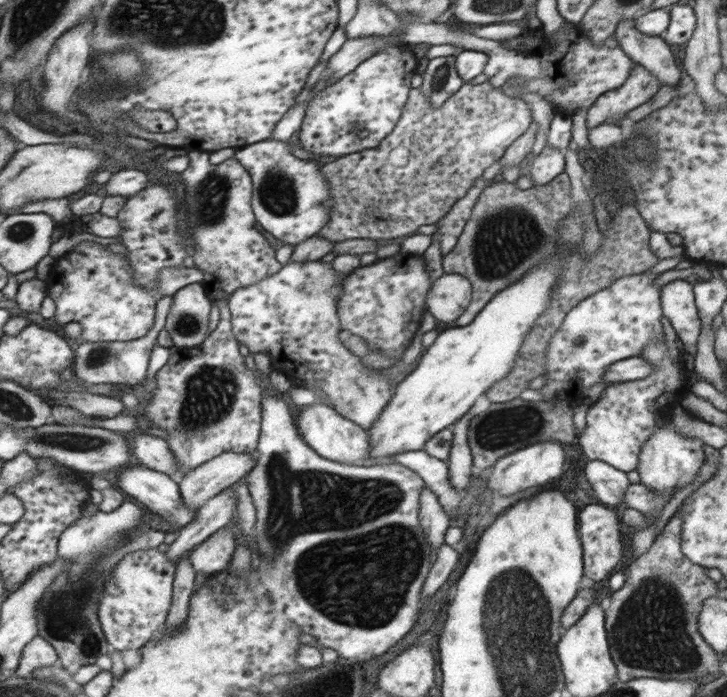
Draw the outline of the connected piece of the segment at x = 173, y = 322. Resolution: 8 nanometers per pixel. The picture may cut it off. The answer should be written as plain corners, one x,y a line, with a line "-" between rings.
201,283
189,284
172,297
165,329
170,334
174,347
184,350
198,348
209,336
212,300

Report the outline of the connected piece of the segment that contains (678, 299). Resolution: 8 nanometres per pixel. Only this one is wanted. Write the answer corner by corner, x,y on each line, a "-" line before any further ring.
676,279
664,285
661,288
661,307
663,315
684,343
684,353
691,358
697,351
696,342
702,327
692,284
684,279

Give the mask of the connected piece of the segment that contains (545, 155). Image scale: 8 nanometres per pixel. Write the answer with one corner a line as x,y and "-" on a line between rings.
546,145
540,154
534,156
529,174
534,185
545,185
564,172
564,155
560,149

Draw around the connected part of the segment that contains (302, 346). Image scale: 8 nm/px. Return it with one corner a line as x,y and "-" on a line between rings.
321,260
306,263
290,263
282,266
276,275
262,279
252,286
244,286
235,290
228,297
227,303
231,312
232,334
236,341
244,344
250,352
266,352
272,362
272,367
284,371
288,378
294,380
294,385
306,386
312,384
320,388
338,414
359,424
367,431
392,398
391,381
382,375
382,369
370,369
360,363
359,356
354,355
342,343
346,332
342,331
337,311
337,298
342,292
342,284
348,274
337,273
332,262
323,264

